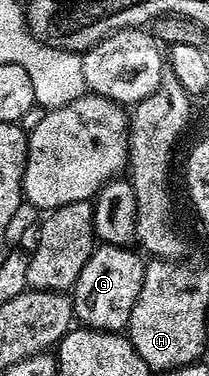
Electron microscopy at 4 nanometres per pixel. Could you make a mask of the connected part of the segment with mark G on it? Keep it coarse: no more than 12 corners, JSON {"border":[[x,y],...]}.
{"border":[[131,247],[93,249],[73,286],[86,328],[130,326],[145,268]]}

